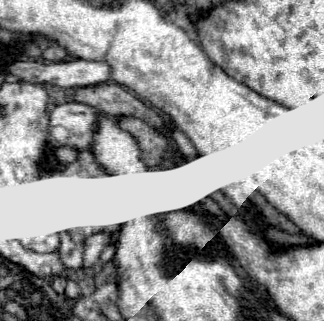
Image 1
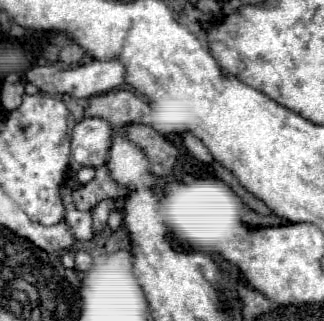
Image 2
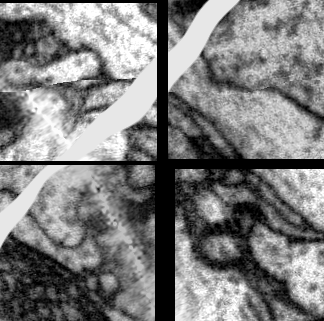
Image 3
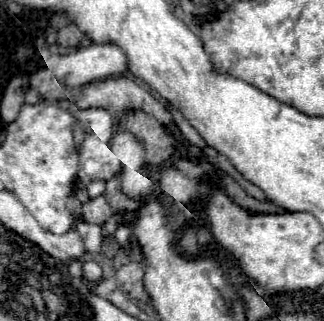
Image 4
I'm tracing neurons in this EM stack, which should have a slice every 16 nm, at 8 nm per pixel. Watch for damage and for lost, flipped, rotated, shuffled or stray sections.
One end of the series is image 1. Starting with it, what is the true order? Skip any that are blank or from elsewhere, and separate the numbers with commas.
1, 2, 4, 3

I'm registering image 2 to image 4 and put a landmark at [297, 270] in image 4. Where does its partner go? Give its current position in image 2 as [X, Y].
[303, 283]

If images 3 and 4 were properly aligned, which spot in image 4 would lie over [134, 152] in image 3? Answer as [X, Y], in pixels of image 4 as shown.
[118, 135]

